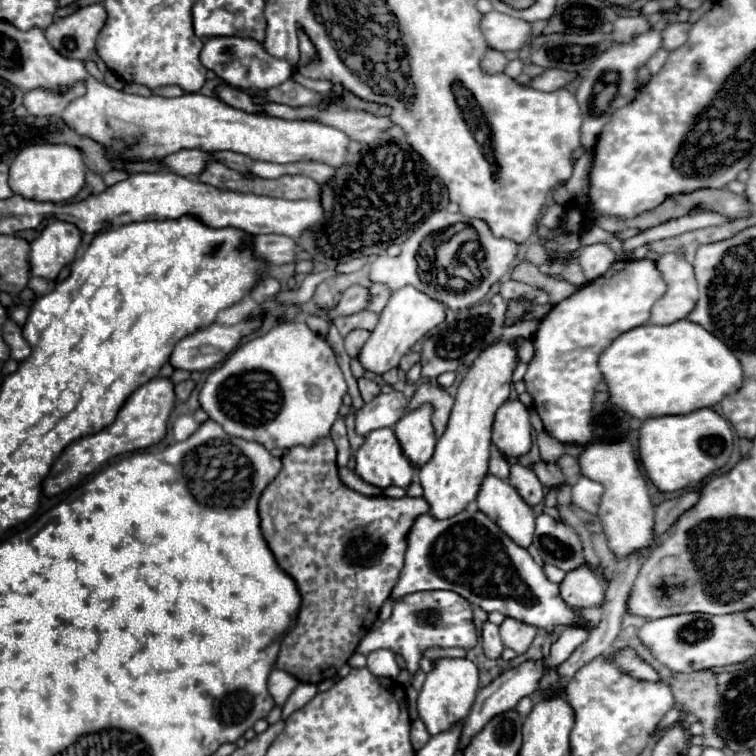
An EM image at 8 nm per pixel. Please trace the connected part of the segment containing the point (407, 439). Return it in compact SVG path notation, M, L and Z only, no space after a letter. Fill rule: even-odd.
M424 403L410 413L406 413L394 427L394 433L406 453L406 457L422 467L430 461L436 445L436 435L432 427L432 413L434 407L430 403Z

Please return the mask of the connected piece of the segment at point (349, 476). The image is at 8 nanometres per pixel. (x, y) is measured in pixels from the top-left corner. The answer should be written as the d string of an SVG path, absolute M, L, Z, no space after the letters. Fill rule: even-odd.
M342 467L340 469L340 479L350 487L350 489L354 489L354 491L358 491L358 493L362 493L362 495L382 495L382 491L378 489L378 487L374 487L374 485L368 485L366 481L362 481L352 469L348 469L348 467Z

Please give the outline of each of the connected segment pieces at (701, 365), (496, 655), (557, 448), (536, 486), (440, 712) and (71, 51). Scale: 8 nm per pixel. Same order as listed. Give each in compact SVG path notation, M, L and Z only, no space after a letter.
M688 319L676 321L672 325L642 325L620 335L608 349L604 349L598 359L598 367L606 379L610 403L640 421L714 407L722 397L736 393L736 389L742 385L742 367L734 353L718 337Z
M490 621L484 623L484 627L482 627L482 647L484 647L484 653L488 659L500 659L500 655L504 651L498 627Z
M546 431L538 433L538 447L544 463L554 463L564 453L564 445Z
M516 463L510 467L508 481L530 507L536 507L538 503L544 501L544 487L532 469L526 469Z
M436 659L434 669L426 675L424 687L418 695L418 715L428 733L434 737L452 729L458 721L464 721L472 709L478 687L478 669L470 659Z
M100 3L78 9L76 13L54 21L44 33L50 45L66 57L80 61L96 61L96 35L106 23L106 9Z

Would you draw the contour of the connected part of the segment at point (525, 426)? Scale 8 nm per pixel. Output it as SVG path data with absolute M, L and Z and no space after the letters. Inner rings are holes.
M516 399L506 401L498 413L492 427L492 443L506 457L522 457L532 447L532 425L528 419L528 409Z

